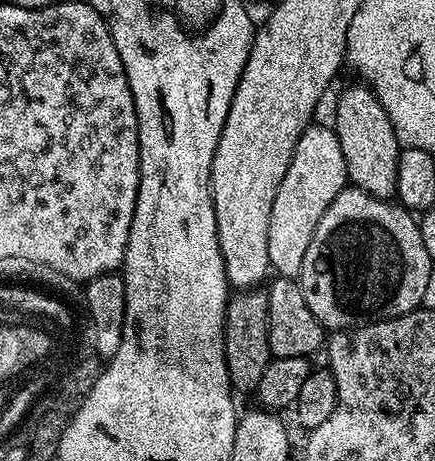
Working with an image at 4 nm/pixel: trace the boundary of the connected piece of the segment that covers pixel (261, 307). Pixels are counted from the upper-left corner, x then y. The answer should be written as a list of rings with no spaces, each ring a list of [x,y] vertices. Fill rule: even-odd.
[[[239,290],[228,299],[227,316],[223,319],[223,349],[232,389],[236,393],[258,389],[261,374],[265,374],[265,366],[273,359],[269,346],[269,298],[266,291]]]

